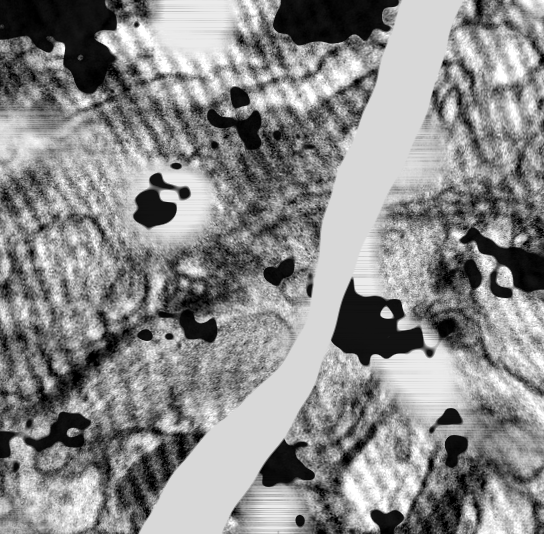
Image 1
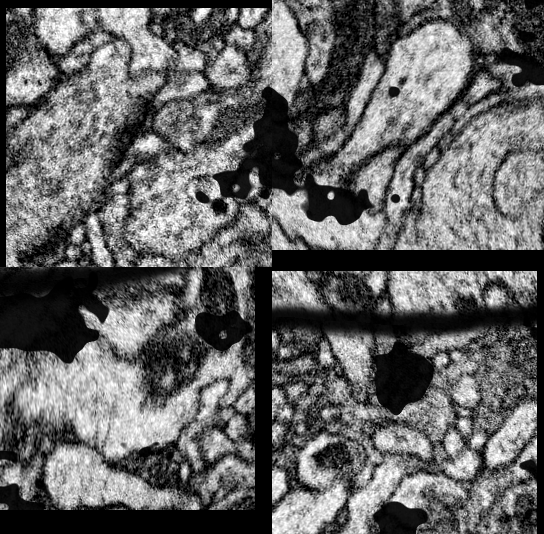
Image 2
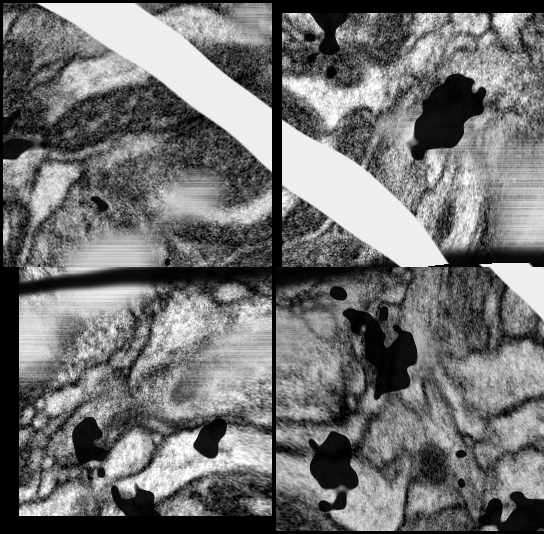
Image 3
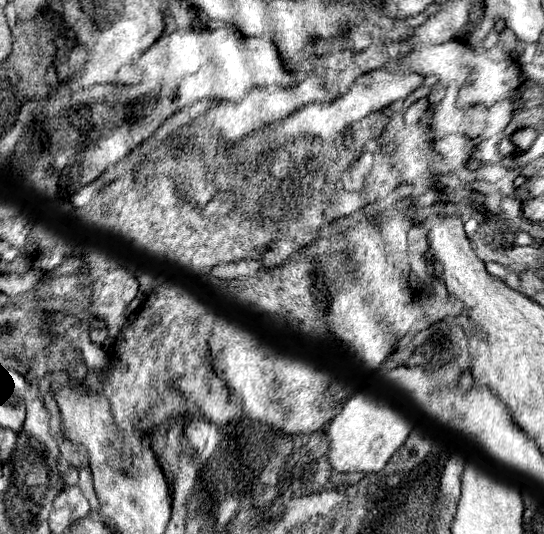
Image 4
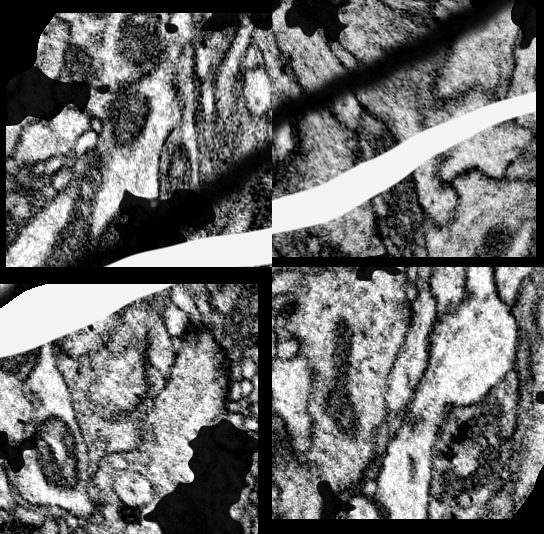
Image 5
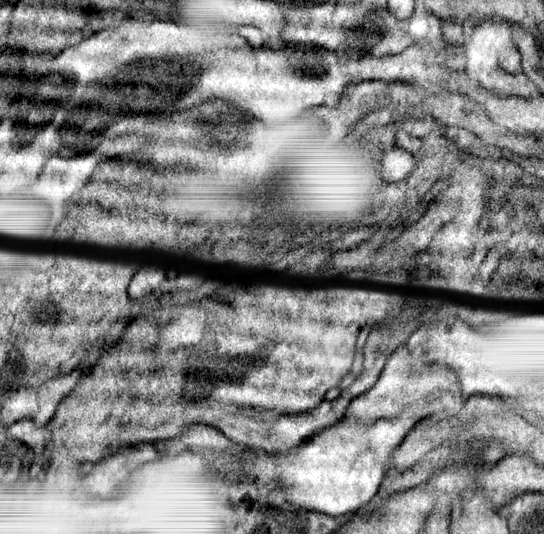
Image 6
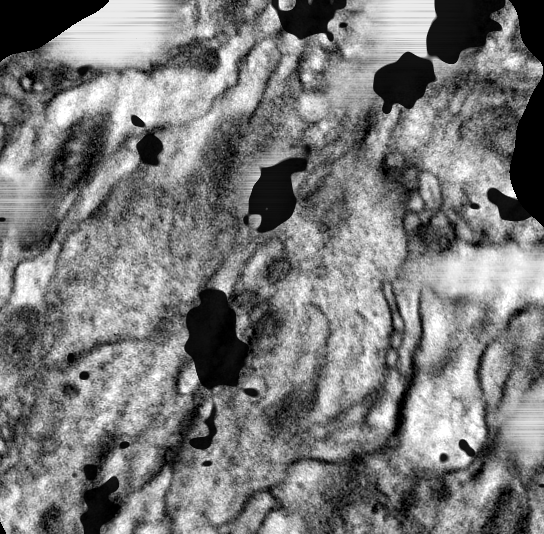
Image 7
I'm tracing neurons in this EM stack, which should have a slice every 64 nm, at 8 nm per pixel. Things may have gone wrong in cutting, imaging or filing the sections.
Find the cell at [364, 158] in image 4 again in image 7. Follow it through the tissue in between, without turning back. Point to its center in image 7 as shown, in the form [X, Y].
[313, 107]

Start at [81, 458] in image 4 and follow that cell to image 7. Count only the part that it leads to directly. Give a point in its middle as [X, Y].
[158, 531]

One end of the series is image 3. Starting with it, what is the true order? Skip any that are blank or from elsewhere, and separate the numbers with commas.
3, 5, 6, 7, 2, 1, 4

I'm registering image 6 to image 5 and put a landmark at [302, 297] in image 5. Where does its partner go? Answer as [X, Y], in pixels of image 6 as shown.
[267, 296]

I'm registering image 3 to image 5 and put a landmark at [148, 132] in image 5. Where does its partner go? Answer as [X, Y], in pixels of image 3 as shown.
[355, 91]

